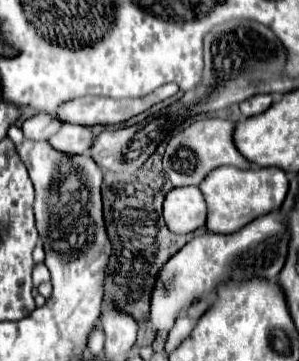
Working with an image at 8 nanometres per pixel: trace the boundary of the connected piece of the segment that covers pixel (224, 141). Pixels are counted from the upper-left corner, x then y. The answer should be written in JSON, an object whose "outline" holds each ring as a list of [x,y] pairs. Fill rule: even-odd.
{"outline":[[[200,119],[192,125],[188,125],[184,131],[174,135],[164,153],[164,171],[170,177],[174,187],[184,185],[200,185],[210,171],[222,167],[222,165],[234,165],[238,169],[250,169],[252,163],[238,151],[234,143],[234,129],[236,123],[230,119]]]}

